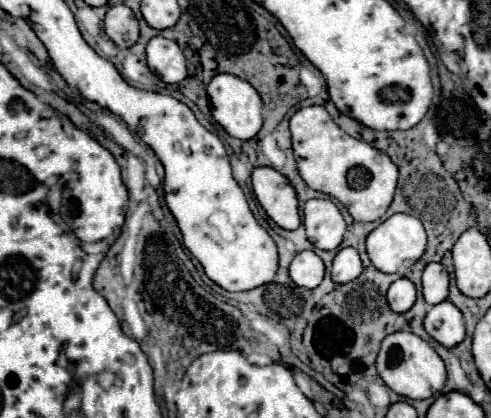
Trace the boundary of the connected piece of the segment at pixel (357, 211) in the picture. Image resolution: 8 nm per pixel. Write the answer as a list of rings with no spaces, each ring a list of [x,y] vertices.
[[[320,105],[298,109],[290,119],[290,133],[298,171],[308,187],[338,199],[354,221],[370,223],[386,213],[398,179],[398,167],[386,153],[346,135]]]

